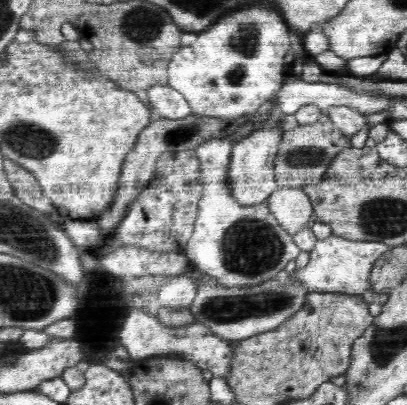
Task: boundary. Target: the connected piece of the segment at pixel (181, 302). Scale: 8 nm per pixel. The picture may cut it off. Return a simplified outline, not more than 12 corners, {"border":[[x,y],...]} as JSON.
{"border":[[176,276],[158,291],[162,309],[186,309],[199,284]]}

